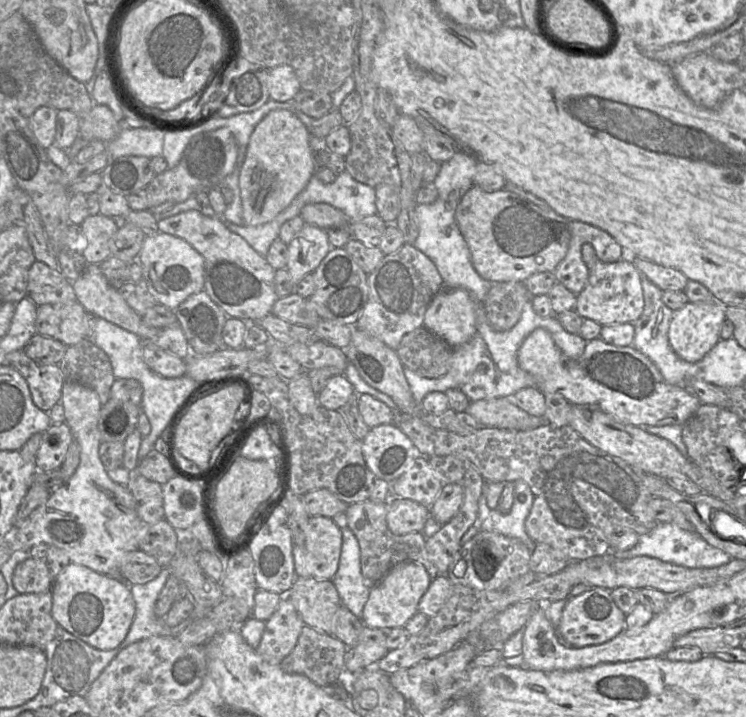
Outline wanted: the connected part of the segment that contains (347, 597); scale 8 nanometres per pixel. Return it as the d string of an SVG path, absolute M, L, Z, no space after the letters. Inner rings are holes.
M349 527L342 531L342 547L337 572L332 578L343 606L362 619L362 611L370 593L368 583L361 572L360 547Z

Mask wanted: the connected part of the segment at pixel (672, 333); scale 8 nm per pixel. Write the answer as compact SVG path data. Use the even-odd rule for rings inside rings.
M715 300L689 301L682 308L674 310L668 332L669 344L673 351L687 362L700 361L721 340L720 331L726 319L726 307L728 306Z

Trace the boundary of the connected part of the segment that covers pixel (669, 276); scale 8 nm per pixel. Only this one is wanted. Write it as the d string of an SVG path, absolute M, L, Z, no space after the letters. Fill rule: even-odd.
M643 258L631 260L642 276L647 277L662 291L683 291L688 278L678 269L663 266Z

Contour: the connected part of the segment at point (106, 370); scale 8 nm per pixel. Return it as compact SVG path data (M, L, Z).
M92 339L68 346L58 366L65 381L88 386L98 394L102 405L108 402L116 378L108 355Z

